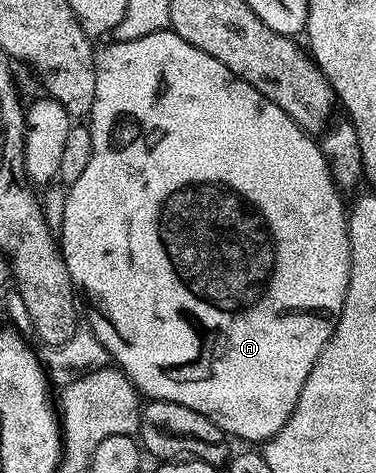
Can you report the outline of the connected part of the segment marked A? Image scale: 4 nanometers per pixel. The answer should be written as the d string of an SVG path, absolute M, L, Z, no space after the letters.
M172 29L159 30L150 36L142 36L138 40L129 42L112 40L109 46L104 46L101 50L99 47L95 51L95 55L94 108L90 115L92 155L90 164L86 164L82 176L78 176L78 180L74 180L67 187L68 195L64 198L64 215L60 218L60 230L58 226L58 245L63 253L66 268L72 277L73 287L83 297L84 294L88 297L88 306L92 309L88 314L89 323L87 322L87 325L97 340L104 345L107 357L124 371L125 376L135 384L141 395L152 400L166 400L174 404L182 404L186 408L194 408L194 412L202 412L206 415L225 436L231 436L233 439L235 439L234 437L245 438L248 444L256 444L252 442L263 444L283 428L286 420L290 420L290 416L298 404L298 396L302 396L302 384L306 384L306 376L310 376L310 368L314 368L322 348L330 340L330 336L342 316L342 304L346 300L346 292L350 284L350 240L348 239L346 202L344 206L345 195L332 178L328 159L320 151L320 143L313 135L307 134L298 123L290 120L290 116L286 116L286 112L282 112L282 108L278 108L278 104L266 100L262 96L262 92L250 88L250 84L246 84L246 80L234 76L234 72L230 72L230 68L226 68L226 64L222 64L214 56L202 52L202 48L194 48L194 44L186 44L186 40L182 40L182 36L175 34Z

